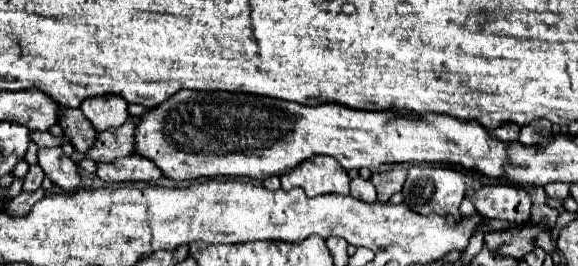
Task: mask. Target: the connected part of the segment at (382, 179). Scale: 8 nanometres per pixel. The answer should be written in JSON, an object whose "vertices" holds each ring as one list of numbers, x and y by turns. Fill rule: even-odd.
{"vertices":[[382,170,382,172,372,172,370,182,376,188,378,202,388,202,392,194,402,190,402,184,406,180,406,170]]}

